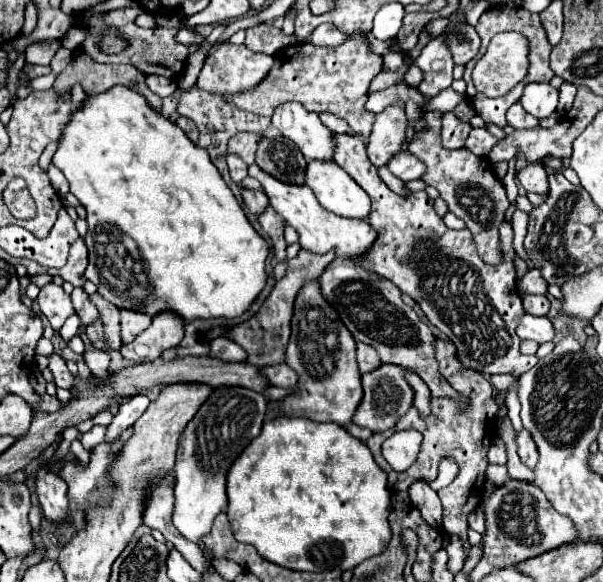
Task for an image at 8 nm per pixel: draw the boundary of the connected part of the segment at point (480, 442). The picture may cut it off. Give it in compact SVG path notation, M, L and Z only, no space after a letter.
M437 337L435 357L437 357L441 367L451 367L449 381L453 381L453 385L461 385L459 393L463 393L471 399L471 407L467 411L459 411L459 405L447 397L443 397L443 399L431 397L431 413L427 417L421 417L419 411L415 407L411 407L405 413L405 417L401 417L397 421L397 425L395 425L395 429L391 429L391 433L401 431L401 429L417 429L423 435L423 443L421 443L421 451L419 451L415 463L401 473L393 473L389 463L381 457L381 443L389 437L389 435L385 435L385 431L373 433L371 439L367 441L367 447L371 449L375 463L385 469L389 491L407 491L409 485L413 485L415 481L427 481L427 483L433 481L437 477L437 465L443 457L453 457L455 461L459 461L459 475L455 477L455 481L449 487L439 491L439 499L443 503L443 529L447 533L459 535L461 541L465 543L465 547L469 547L469 543L467 543L467 515L479 507L481 495L485 489L487 449L491 447L493 437L495 437L497 403L493 399L493 385L483 377L483 373L475 373L475 371L463 369L459 365L459 361L455 359L453 343Z

